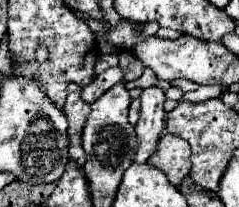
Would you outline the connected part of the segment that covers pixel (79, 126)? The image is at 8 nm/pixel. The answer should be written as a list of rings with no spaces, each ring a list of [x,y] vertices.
[[[69,84],[67,86],[67,102],[63,106],[65,110],[65,116],[69,120],[69,156],[79,164],[83,166],[85,164],[85,152],[83,152],[83,144],[81,144],[81,132],[83,132],[83,126],[85,126],[85,120],[91,112],[91,104],[87,104],[83,98],[81,98],[81,86],[79,84]]]

